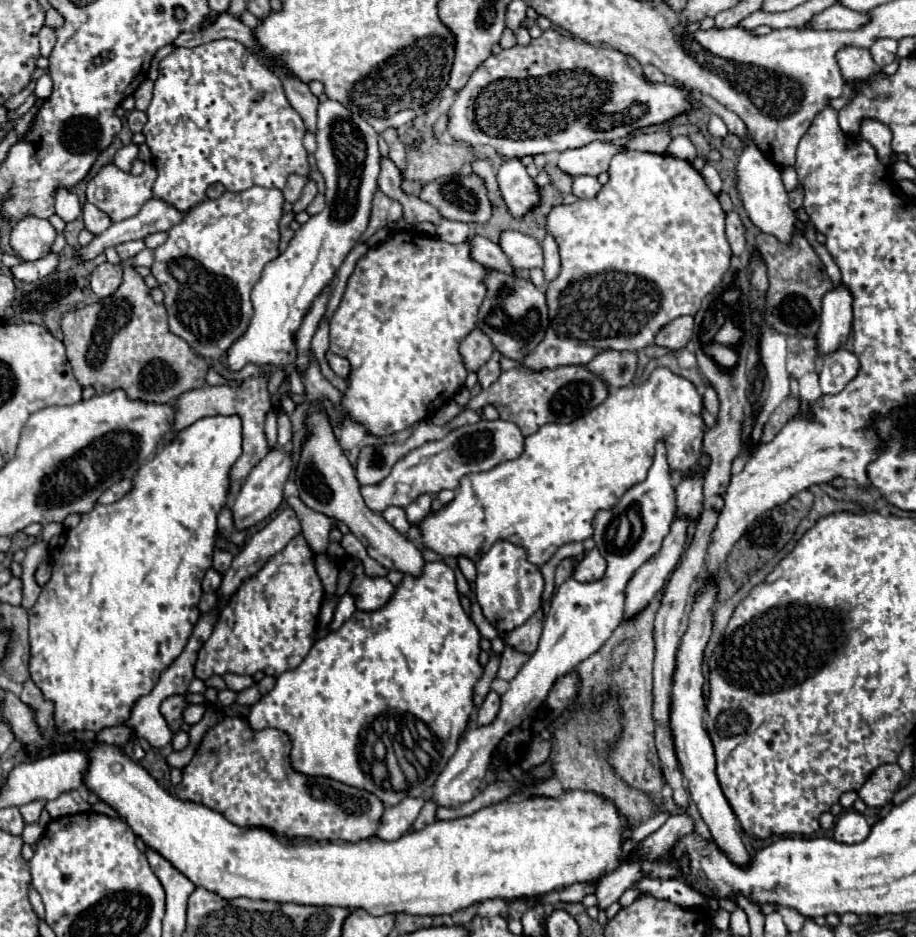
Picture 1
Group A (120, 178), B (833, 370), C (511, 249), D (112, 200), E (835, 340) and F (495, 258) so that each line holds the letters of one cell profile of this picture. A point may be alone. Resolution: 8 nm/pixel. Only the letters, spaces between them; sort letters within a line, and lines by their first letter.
A D
B
C
E
F

